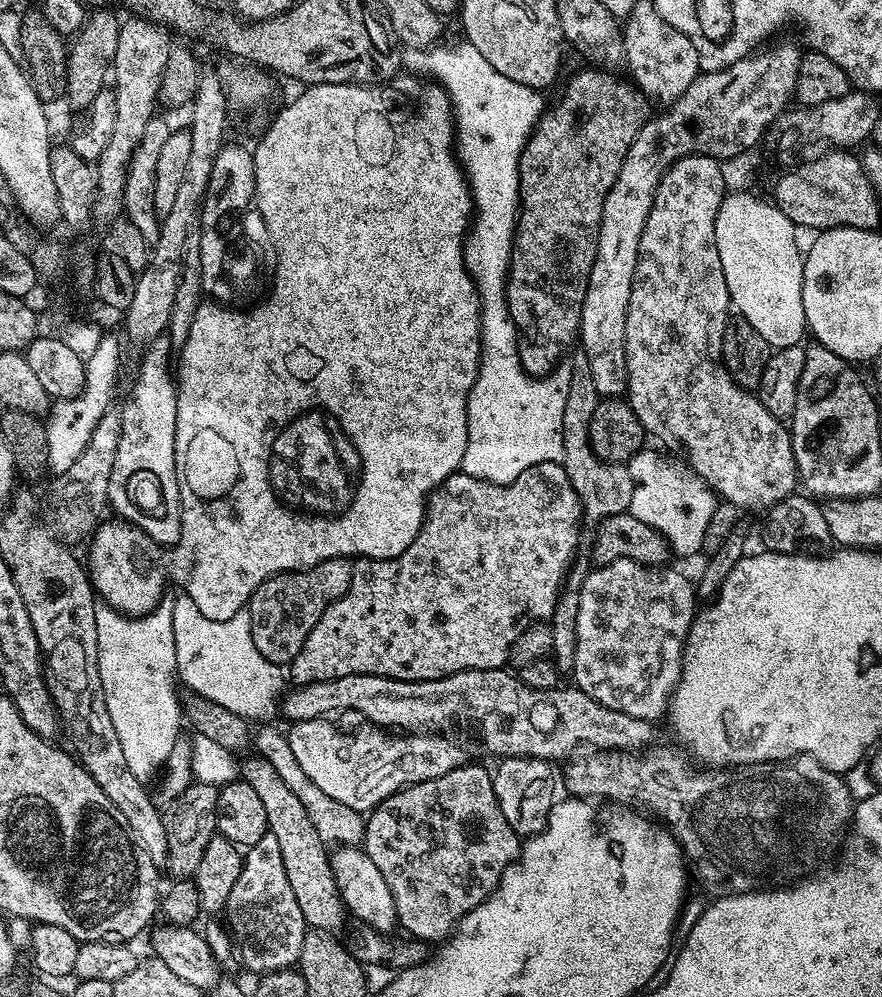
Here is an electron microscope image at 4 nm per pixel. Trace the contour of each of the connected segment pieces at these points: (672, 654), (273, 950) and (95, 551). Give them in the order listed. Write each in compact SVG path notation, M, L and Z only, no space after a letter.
M615 560L609 564L601 564L593 567L581 585L578 595L578 616L577 616L577 648L576 657L571 671L576 676L575 687L584 693L593 704L600 704L609 710L618 710L633 718L656 722L656 719L665 715L666 709L672 699L672 691L676 683L680 681L680 667L684 664L684 639L688 636L688 627L698 611L698 598L694 593L694 584L680 572L675 572L672 566L649 566L639 564L633 560Z
M275 842L254 844L245 851L238 881L228 895L224 914L228 916L226 927L237 959L246 969L256 972L255 975L299 963L308 927L286 878L282 850Z
M102 526L104 532L97 527L95 533L100 536L100 540L90 540L88 560L86 559L86 570L90 577L90 582L99 597L111 605L113 609L123 613L126 616L144 616L150 613L162 602L162 584L155 577L156 572L150 566L150 558L144 547L149 547L150 541L143 535L139 528L132 532L124 532L124 528L116 528L116 532L108 532L108 526Z

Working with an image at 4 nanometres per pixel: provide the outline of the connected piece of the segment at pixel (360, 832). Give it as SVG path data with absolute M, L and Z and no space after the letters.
M264 726L255 731L253 737L253 747L255 751L263 756L264 760L274 766L274 770L282 777L282 782L290 787L295 795L299 798L302 806L306 809L306 814L310 817L310 822L318 831L318 836L322 838L325 845L328 846L355 846L359 845L364 838L365 817L350 806L345 806L342 802L335 802L328 794L323 793L318 786L310 782L310 778L303 773L298 762L295 761L294 754L291 753L287 735L274 726Z

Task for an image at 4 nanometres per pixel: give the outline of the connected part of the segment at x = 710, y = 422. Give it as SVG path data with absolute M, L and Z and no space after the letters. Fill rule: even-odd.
M708 211L703 215L673 216L671 219L656 219L648 216L646 226L642 230L642 242L638 246L638 262L636 263L636 273L632 279L630 306L626 314L626 338L624 339L624 361L628 371L626 399L632 405L634 414L645 433L652 435L653 432L654 435L661 436L664 440L673 440L674 443L681 444L688 451L688 460L692 463L691 471L699 476L721 501L728 501L740 510L745 510L745 508L767 510L782 498L793 495L798 484L796 460L792 457L792 434L780 418L767 412L766 406L763 405L758 395L751 391L745 391L737 385L733 373L731 371L728 373L719 364L720 347L724 344L724 327L727 329L730 324L728 312L730 313L728 287L726 286L726 278L722 274L722 258L716 249L716 219L711 218ZM764 478L772 478L772 484L776 484L776 486L772 486L772 490L770 490L770 486L764 484L764 482L768 482Z

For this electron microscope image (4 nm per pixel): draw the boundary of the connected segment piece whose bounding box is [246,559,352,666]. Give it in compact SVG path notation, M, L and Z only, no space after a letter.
M347 559L327 560L313 568L305 568L303 572L281 572L279 576L268 577L266 582L262 582L262 586L258 586L258 590L254 590L246 605L248 614L246 627L258 654L262 654L262 658L271 664L291 665L293 658L302 650L310 630L314 630L318 618L322 618L324 611L334 601L347 594L351 581L352 564Z

